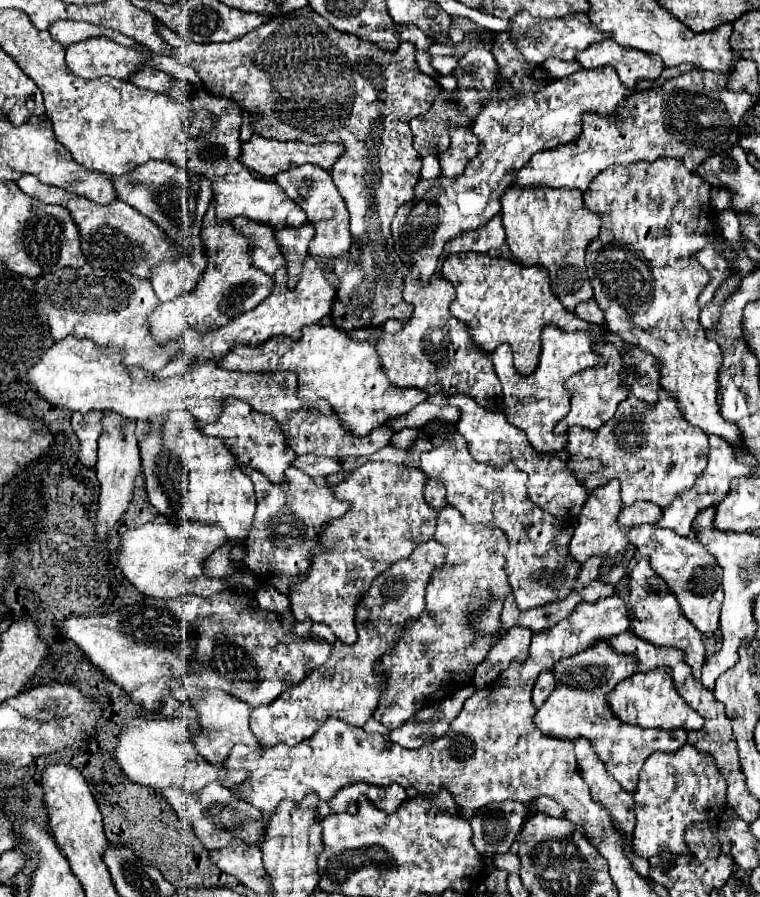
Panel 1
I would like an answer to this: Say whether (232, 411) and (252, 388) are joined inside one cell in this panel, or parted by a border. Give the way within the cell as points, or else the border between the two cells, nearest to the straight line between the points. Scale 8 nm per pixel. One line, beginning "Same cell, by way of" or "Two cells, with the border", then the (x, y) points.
Two cells, with the border (235, 398), (245, 401), (248, 405), (252, 406), (254, 411), (261, 413), (263, 416), (270, 416), (271, 420), (274, 420), (275, 423)

